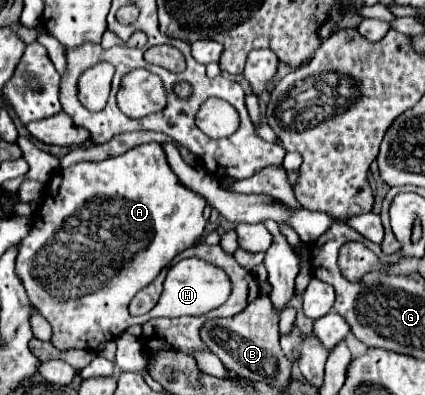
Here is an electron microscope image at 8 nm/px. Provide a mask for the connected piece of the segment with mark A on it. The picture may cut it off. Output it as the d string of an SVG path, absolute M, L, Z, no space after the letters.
M140 144L120 156L106 158L102 162L80 162L80 164L72 164L68 168L60 168L44 188L44 200L42 200L38 212L34 212L34 216L32 216L32 228L30 228L28 236L20 242L20 258L16 258L16 270L20 270L20 280L24 282L24 288L28 290L30 302L52 326L52 344L60 350L70 350L70 348L96 350L96 346L100 342L114 340L122 332L126 332L126 328L130 328L134 324L142 324L146 318L130 316L130 312L128 312L130 300L134 298L134 294L138 290L142 290L146 284L150 284L160 274L160 270L170 264L170 260L176 254L180 254L186 248L192 248L198 240L204 238L204 226L206 226L206 220L202 216L204 206L206 206L204 196L200 196L198 192L180 184L180 180L169 167L166 154L160 144Z

